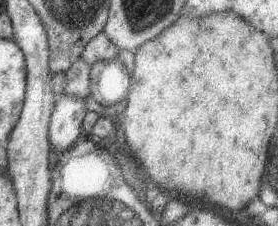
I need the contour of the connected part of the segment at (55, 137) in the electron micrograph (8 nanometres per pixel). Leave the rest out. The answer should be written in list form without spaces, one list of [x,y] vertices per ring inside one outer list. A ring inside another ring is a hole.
[[[68,94],[59,97],[49,129],[56,155],[61,156],[65,151],[71,150],[85,136],[83,121],[88,113],[90,112],[81,97]]]

